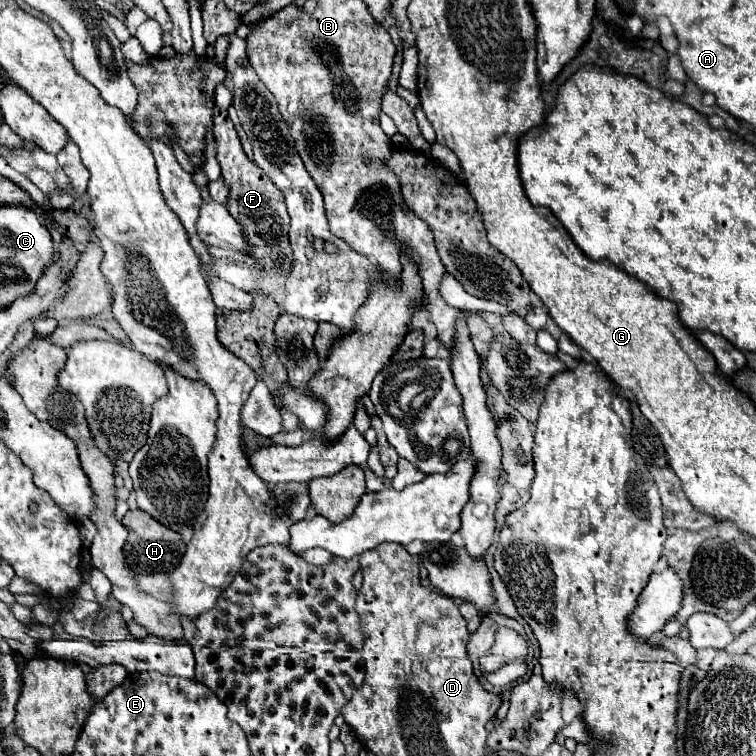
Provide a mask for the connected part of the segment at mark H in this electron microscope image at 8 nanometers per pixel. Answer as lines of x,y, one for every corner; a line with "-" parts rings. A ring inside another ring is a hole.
129,510
123,518
123,526
129,532
127,542
123,546
123,556
135,574
169,574
179,564
185,552
185,542
181,540
181,534
159,524
143,510

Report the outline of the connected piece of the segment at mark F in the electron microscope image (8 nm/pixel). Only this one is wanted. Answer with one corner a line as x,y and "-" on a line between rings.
213,120
213,132
217,140
217,162
221,166
221,178
225,180
229,188
229,196
225,202
225,208
231,216
239,222
245,242
247,242
247,256
257,262
255,270
267,272
273,270
279,276
291,274
291,244
289,244
289,214
285,208
285,198
281,190
263,174
263,170
249,160
249,156
243,152
241,140
237,136
237,130
231,120

